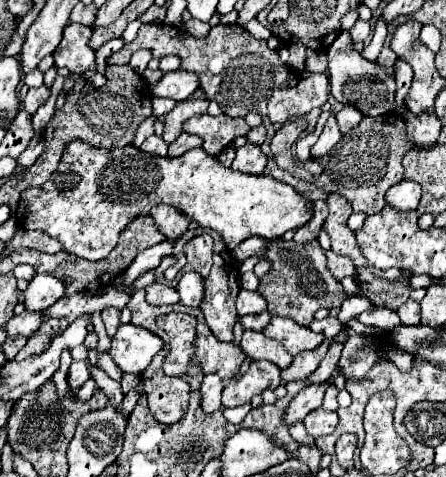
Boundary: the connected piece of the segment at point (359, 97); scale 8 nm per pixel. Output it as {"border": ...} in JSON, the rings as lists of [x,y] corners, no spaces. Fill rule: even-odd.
{"border":[[[343,31],[335,43],[327,49],[327,59],[329,59],[329,83],[331,83],[331,93],[333,97],[343,103],[343,105],[353,105],[357,107],[363,115],[369,117],[381,117],[385,113],[393,113],[395,107],[395,75],[393,69],[385,69],[379,63],[371,63],[363,59],[355,49],[353,41],[349,37],[349,31]]]}

